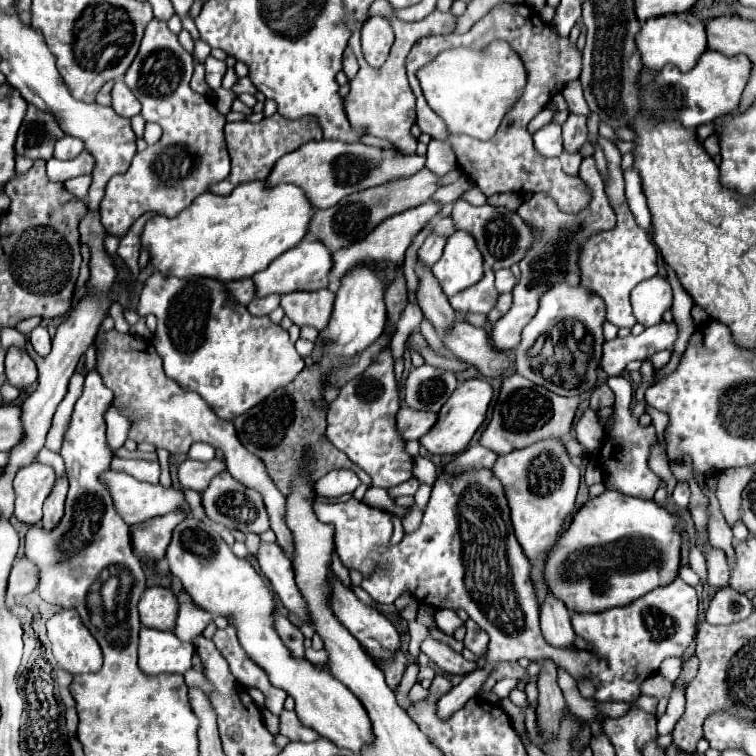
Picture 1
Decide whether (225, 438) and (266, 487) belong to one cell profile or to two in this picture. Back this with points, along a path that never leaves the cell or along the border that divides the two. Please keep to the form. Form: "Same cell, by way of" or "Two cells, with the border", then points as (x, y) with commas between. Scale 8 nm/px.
Same cell, by way of (240, 465)

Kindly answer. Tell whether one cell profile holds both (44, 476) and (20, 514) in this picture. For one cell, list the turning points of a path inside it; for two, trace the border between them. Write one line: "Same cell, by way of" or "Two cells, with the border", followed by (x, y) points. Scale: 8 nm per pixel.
Same cell, by way of (29, 493)

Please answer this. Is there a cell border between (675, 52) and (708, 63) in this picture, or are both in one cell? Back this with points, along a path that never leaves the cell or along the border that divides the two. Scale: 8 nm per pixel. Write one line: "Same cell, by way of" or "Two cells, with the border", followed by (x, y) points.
Two cells, with the border (663, 68), (667, 64), (674, 64), (681, 72), (688, 72), (691, 68), (695, 67), (699, 56), (702, 56), (703, 52), (706, 52), (708, 49)

